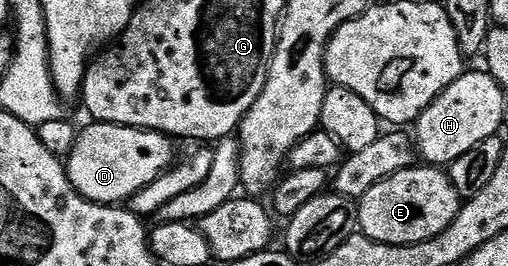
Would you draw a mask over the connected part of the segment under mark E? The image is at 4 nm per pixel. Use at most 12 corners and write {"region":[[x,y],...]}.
{"region":[[412,167],[358,198],[377,243],[425,243],[461,198],[439,167]]}

